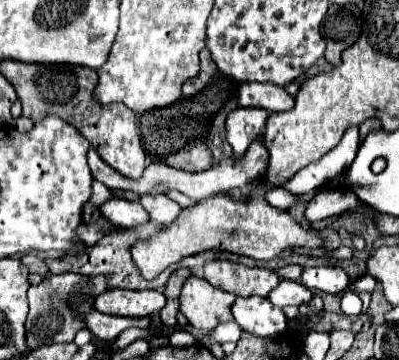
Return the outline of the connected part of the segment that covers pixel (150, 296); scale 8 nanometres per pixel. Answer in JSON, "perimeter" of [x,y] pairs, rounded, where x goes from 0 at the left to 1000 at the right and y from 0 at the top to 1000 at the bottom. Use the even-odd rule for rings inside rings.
{"perimeter":[[[273,803],[238,831],[238,858],[268,875],[318,875],[363,881],[414,853],[414,819],[393,803],[323,808],[323,803]]]}

